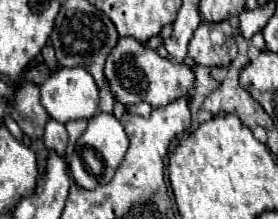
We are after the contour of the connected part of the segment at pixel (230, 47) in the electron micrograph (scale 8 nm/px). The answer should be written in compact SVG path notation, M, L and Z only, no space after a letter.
M201 23L189 41L189 57L197 65L227 67L237 57L237 43L231 23Z

